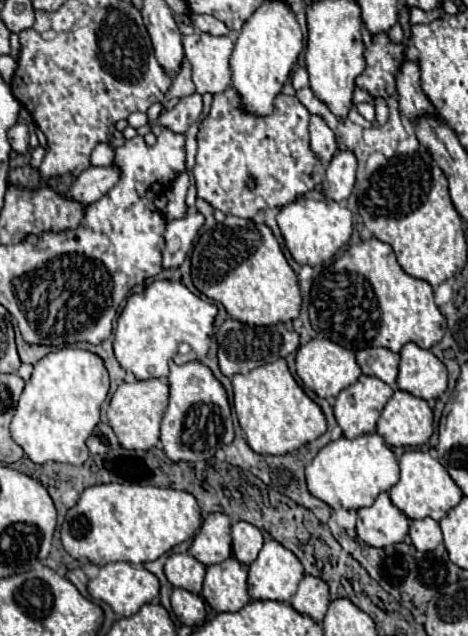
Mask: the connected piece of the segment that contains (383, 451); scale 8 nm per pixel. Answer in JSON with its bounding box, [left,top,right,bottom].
[305,435,399,509]

